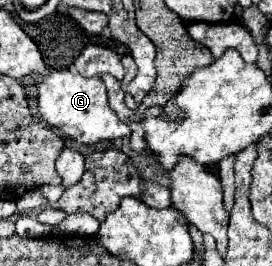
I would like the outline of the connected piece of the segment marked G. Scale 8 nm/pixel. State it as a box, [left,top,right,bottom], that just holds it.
[38,70,130,144]

